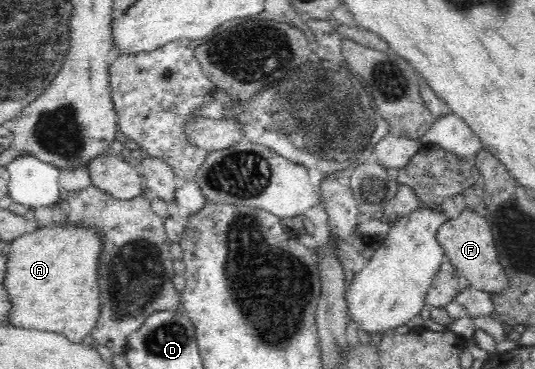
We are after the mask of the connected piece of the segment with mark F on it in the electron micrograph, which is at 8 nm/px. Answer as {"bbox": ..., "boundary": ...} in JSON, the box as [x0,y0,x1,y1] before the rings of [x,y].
{"bbox":[437,208,508,293],"boundary":[[[466,208],[458,217],[448,219],[443,226],[440,226],[437,241],[444,250],[444,255],[450,258],[456,274],[459,277],[464,276],[472,288],[492,293],[500,292],[508,286],[508,276],[498,259],[490,224],[479,213]]]}

